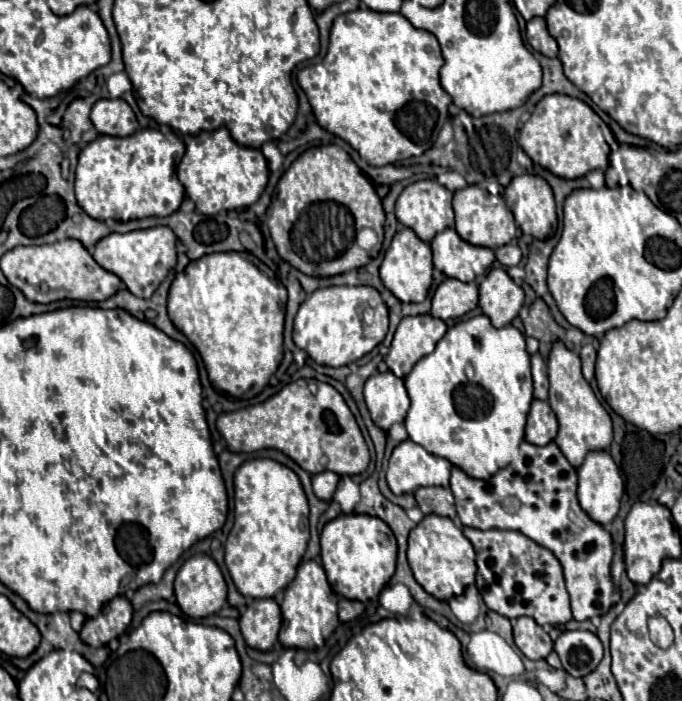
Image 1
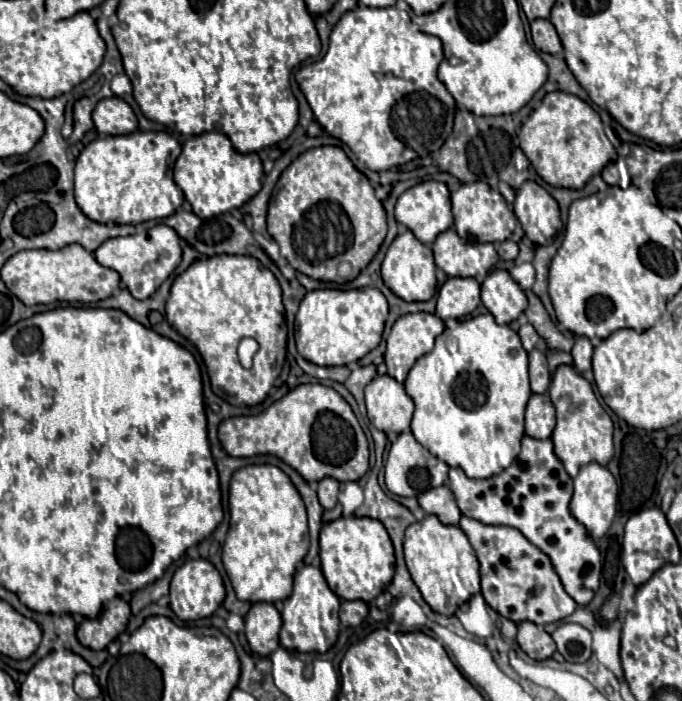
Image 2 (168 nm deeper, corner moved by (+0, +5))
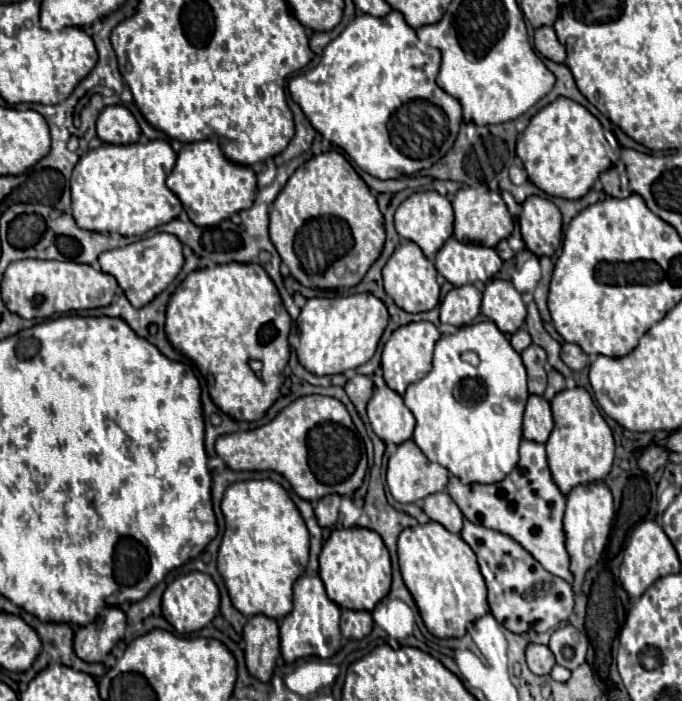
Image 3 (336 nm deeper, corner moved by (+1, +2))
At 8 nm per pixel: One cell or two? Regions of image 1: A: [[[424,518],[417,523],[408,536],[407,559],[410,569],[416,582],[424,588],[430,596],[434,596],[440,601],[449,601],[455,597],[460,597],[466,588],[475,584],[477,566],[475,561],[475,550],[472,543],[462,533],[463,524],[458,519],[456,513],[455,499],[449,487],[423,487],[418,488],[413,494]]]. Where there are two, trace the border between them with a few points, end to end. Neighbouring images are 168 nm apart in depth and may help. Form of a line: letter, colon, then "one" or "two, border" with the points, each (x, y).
A: two, border (424, 515), (435, 513), (449, 517), (460, 527)

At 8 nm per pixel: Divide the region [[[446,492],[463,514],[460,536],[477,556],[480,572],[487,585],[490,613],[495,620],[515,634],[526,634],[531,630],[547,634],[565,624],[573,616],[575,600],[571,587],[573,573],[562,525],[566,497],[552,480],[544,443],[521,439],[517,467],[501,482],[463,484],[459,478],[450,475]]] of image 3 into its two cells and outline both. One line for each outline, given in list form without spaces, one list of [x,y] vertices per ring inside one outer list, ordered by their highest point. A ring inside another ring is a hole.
[[[521,439],[517,467],[501,482],[463,484],[459,478],[450,475],[446,492],[459,506],[464,519],[510,536],[529,552],[544,570],[568,583],[573,582],[562,525],[566,497],[552,480],[544,443]]]
[[[466,519],[460,536],[477,556],[487,585],[490,613],[507,630],[515,634],[531,630],[547,634],[573,616],[575,597],[571,583],[544,570],[513,538]]]

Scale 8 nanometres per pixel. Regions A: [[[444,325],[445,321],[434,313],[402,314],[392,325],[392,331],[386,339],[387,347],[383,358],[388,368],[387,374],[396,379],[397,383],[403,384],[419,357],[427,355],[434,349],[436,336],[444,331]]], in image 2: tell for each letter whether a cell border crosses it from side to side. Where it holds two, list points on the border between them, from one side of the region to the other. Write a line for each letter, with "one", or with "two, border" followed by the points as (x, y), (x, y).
A: one

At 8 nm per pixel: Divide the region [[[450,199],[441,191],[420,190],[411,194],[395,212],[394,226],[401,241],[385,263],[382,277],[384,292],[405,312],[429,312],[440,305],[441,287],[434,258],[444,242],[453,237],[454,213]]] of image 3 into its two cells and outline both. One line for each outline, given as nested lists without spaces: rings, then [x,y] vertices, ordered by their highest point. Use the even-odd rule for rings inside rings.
[[[420,190],[401,203],[394,215],[394,226],[400,239],[417,244],[425,257],[432,261],[444,242],[453,237],[454,213],[450,199],[441,191]]]
[[[401,240],[400,246],[389,257],[382,270],[384,292],[390,296],[392,302],[405,312],[417,314],[429,312],[440,305],[441,287],[439,275],[434,266],[434,261],[425,257],[421,248],[408,240]]]

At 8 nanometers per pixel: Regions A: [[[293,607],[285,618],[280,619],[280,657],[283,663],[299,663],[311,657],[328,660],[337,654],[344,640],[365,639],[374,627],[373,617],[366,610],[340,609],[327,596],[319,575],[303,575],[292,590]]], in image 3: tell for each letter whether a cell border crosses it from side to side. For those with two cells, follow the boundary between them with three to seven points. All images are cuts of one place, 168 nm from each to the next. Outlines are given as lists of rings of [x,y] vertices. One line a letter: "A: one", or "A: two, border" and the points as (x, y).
A: two, border (341, 609), (339, 628), (343, 640)

